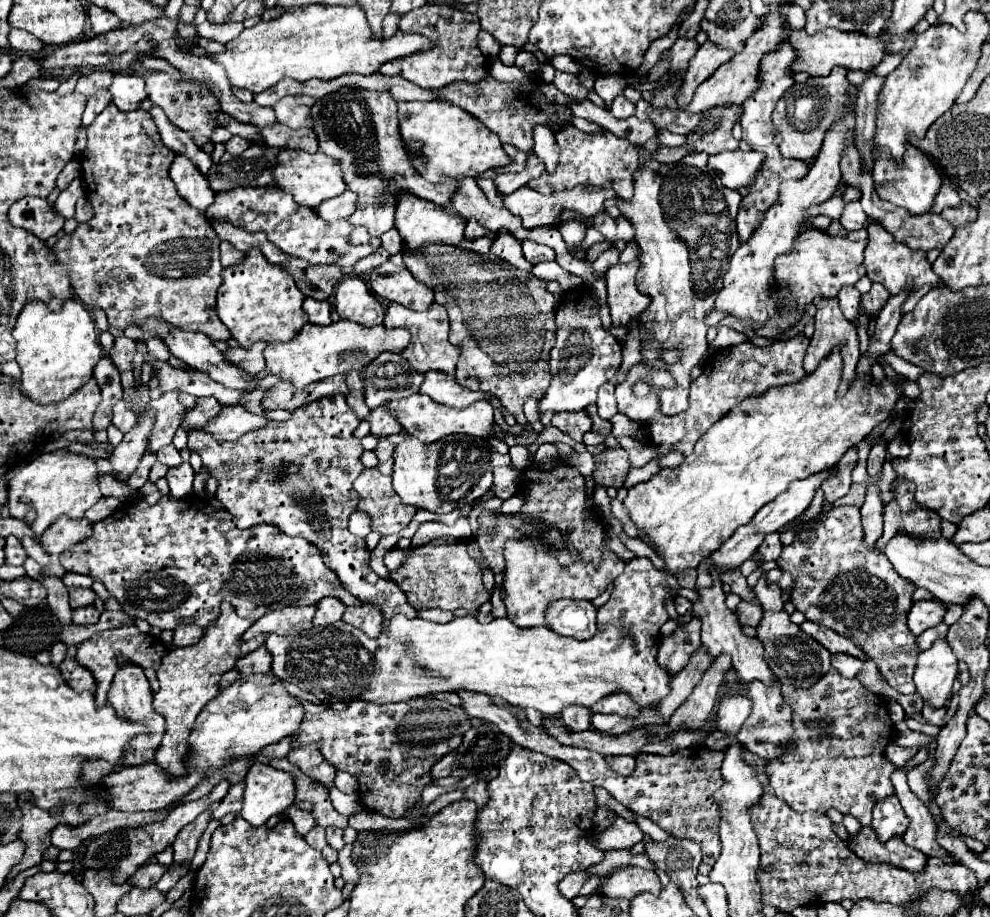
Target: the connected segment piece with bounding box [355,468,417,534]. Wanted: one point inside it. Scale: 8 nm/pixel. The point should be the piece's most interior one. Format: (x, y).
(377, 497)

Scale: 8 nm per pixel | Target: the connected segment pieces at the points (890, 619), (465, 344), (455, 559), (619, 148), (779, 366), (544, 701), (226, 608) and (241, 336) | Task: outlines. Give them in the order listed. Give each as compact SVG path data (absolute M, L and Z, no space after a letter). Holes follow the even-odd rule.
M835 506L827 514L823 514L813 530L801 530L797 532L795 540L783 548L783 554L779 558L779 568L787 570L793 576L793 594L791 602L799 612L805 614L807 620L821 624L825 628L831 628L833 632L847 636L859 646L879 668L883 678L889 682L891 688L895 688L901 694L915 694L913 684L913 670L917 662L917 642L907 626L907 614L913 606L913 592L915 584L909 584L909 580L901 578L889 560L875 552L873 546L867 546L863 542L863 528L861 528L861 514L855 506Z
M405 242L401 244L403 264L409 268L409 272L427 284L435 292L435 302L443 302L449 314L449 342L461 348L459 362L457 362L457 382L469 390L481 390L497 394L503 406L515 416L515 420L525 426L523 416L523 404L529 398L541 400L545 396L549 384L551 384L551 372L549 372L549 352L555 344L555 306L557 300L553 294L545 292L525 292L525 272L513 268L511 264L505 264L501 258L493 254L475 254L465 252L459 248L449 248L449 244L429 244L425 252L409 252L405 248ZM493 292L507 292L509 296L505 300L491 298Z
M437 538L425 545L421 553L414 553L409 562L411 563L403 564L395 572L391 572L391 580L401 586L401 590L407 594L409 604L415 610L465 608L469 612L477 612L481 604L491 600L491 592L485 590L481 580L483 570L475 560L469 558L465 540L455 540L447 544L447 538Z
M563 128L555 134L557 144L561 148L561 158L557 164L555 174L543 174L537 180L531 180L529 186L541 194L547 194L547 188L565 190L575 188L579 184L595 188L613 188L619 198L633 196L633 172L637 170L639 156L635 146L629 140L617 138L613 134L585 134L577 128Z
M799 332L797 336L783 340L783 342L773 342L769 346L755 346L748 340L741 342L737 346L731 348L733 356L720 354L713 356L709 360L705 360L703 364L703 374L691 382L691 392L689 392L689 408L677 416L663 416L659 410L659 402L657 402L657 390L653 390L649 396L645 398L635 398L631 388L637 382L637 378L645 378L643 372L643 364L641 368L631 368L629 370L629 378L625 384L617 386L615 396L617 396L617 404L619 404L619 412L629 416L631 420L643 420L643 422L651 422L647 436L649 442L657 448L657 450L667 450L667 448L677 448L681 450L685 456L693 450L697 438L709 430L717 420L721 420L729 410L731 410L731 402L741 402L743 398L759 392L763 394L767 388L771 386L783 386L783 384L791 384L797 382L805 376L803 370L803 356L805 350L809 346L809 338Z
M633 558L625 564L625 572L613 584L615 590L609 602L597 610L597 634L583 642L559 636L547 626L519 628L509 618L497 618L489 624L479 624L475 616L465 616L455 618L449 624L435 624L423 618L409 620L397 614L391 618L389 632L381 632L377 640L367 638L361 630L345 622L337 622L333 628L313 630L311 640L301 636L285 638L275 634L267 638L265 646L273 656L273 674L279 680L297 684L301 690L311 692L325 704L349 704L353 700L387 704L403 702L431 692L453 692L465 688L471 692L483 692L487 696L501 696L513 706L535 708L543 716L559 716L563 708L573 704L591 708L597 700L609 696L611 692L625 692L639 706L653 708L659 698L665 698L669 694L671 674L667 668L661 668L657 664L657 650L661 640L659 628L669 620L663 600L671 596L669 588L675 588L677 580L673 574L663 574L655 570L651 560ZM429 672L439 672L439 678L429 676Z
M221 604L221 616L217 624L205 628L205 636L199 640L199 644L177 648L167 652L167 656L163 656L163 662L157 670L157 680L161 688L153 698L153 708L165 718L167 730L161 748L155 752L155 764L159 764L159 768L165 768L165 772L169 772L171 776L181 776L181 772L185 772L185 752L189 750L187 738L203 706L215 696L219 696L221 676L233 670L241 656L247 656L265 642L263 638L241 642L241 636L249 626L251 622L247 618L237 616L231 604Z
M251 248L239 264L223 268L223 284L217 294L215 310L239 346L247 348L259 340L285 342L297 336L305 322L309 322L301 308L303 300L305 296L295 286L293 276L277 264L269 264L257 248Z

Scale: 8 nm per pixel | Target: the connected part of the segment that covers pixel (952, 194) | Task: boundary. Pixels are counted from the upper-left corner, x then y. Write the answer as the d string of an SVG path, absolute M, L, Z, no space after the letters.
M943 184L943 186L941 186L941 192L937 194L937 200L933 202L933 208L931 208L929 212L941 214L943 208L947 208L947 206L957 206L957 204L959 204L959 194L957 194L957 190L953 190L951 186Z

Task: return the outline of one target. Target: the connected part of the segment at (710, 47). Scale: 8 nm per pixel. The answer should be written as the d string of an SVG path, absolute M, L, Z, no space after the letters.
M711 42L701 44L697 54L689 60L685 80L681 80L681 92L677 94L677 106L685 108L685 104L689 104L689 100L693 98L693 88L697 88L697 84L703 84L721 64L725 64L731 58L733 58L731 50L721 50Z

